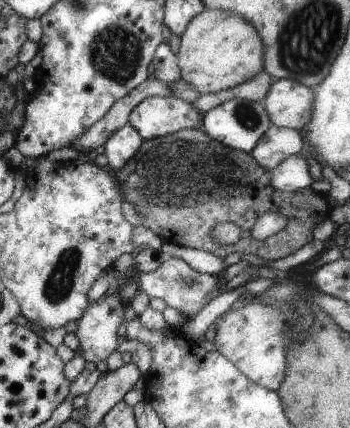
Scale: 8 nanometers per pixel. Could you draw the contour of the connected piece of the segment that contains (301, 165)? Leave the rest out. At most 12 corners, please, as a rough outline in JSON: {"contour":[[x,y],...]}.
{"contour":[[301,154],[269,170],[275,191],[305,189],[313,180]]}

